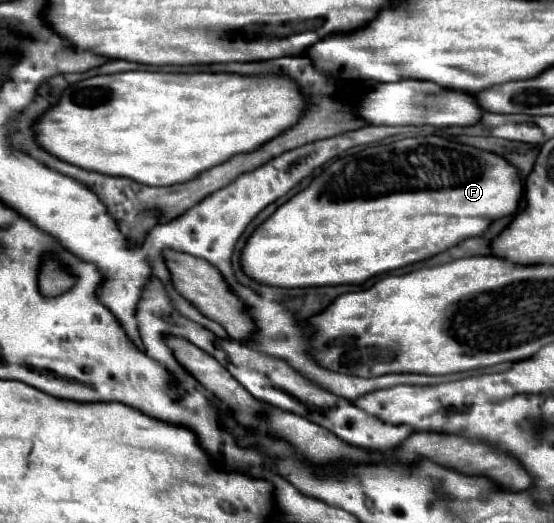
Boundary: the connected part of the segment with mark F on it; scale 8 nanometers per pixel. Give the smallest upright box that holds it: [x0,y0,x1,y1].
[240,136,522,288]

